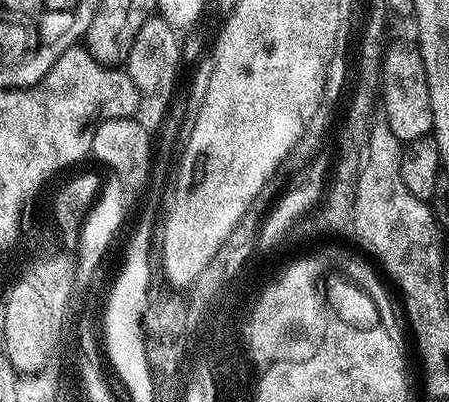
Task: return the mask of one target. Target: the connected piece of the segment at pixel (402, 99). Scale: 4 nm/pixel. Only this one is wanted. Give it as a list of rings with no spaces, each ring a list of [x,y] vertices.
[[[411,44],[386,45],[382,60],[381,94],[383,92],[383,112],[385,123],[400,142],[416,140],[432,135],[433,106],[429,98],[429,82],[425,74],[425,62],[418,47]]]

